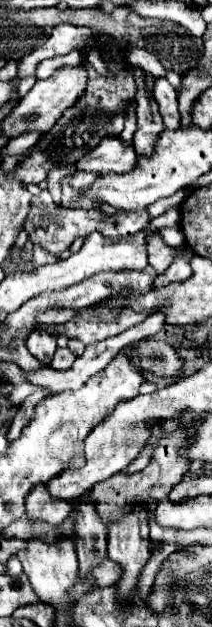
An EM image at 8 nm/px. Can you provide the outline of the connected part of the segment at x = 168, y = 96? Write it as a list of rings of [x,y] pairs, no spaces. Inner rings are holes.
[[[155,79],[153,97],[159,105],[159,113],[163,117],[163,123],[167,129],[179,129],[179,111],[177,111],[177,91],[175,87],[165,79]]]

